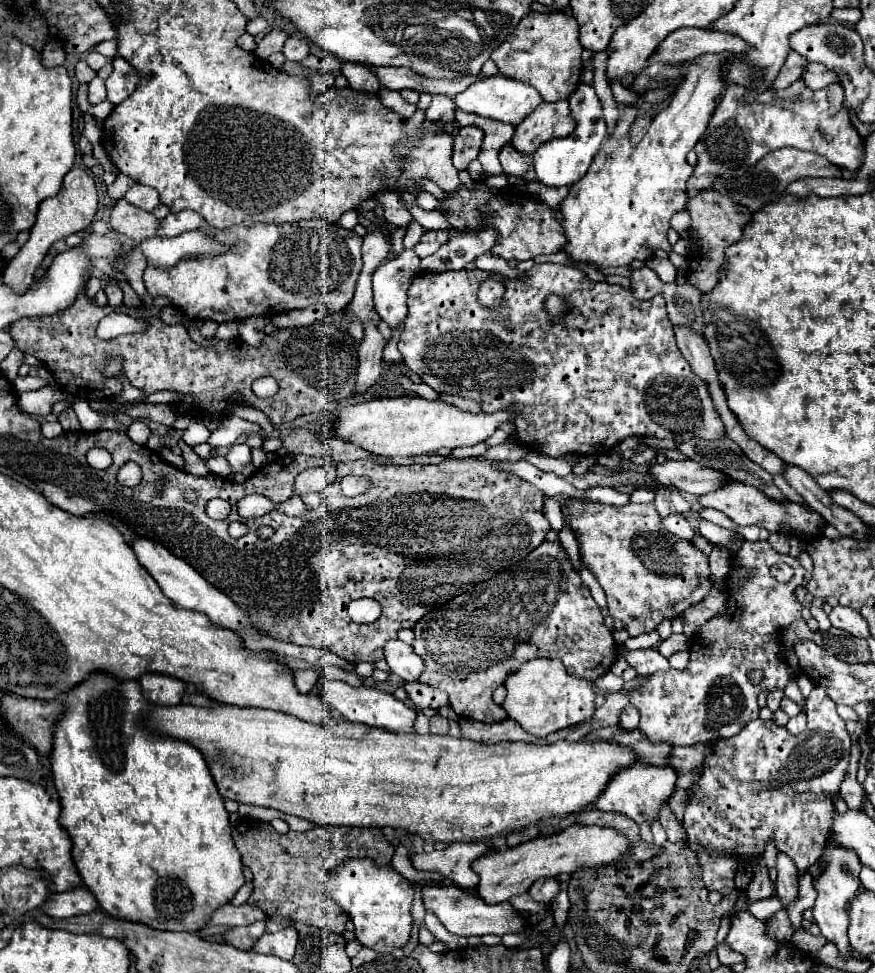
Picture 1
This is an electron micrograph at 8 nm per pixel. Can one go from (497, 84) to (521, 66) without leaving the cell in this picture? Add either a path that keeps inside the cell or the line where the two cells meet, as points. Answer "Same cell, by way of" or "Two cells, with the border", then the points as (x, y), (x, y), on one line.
Two cells, with the border (498, 74), (534, 87), (542, 96), (543, 101)

